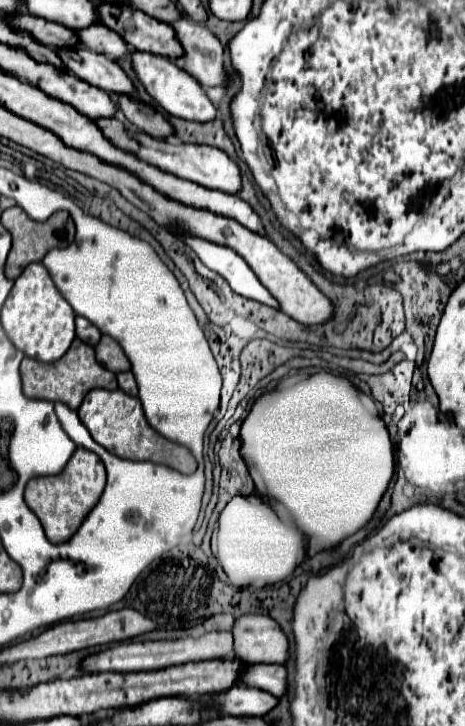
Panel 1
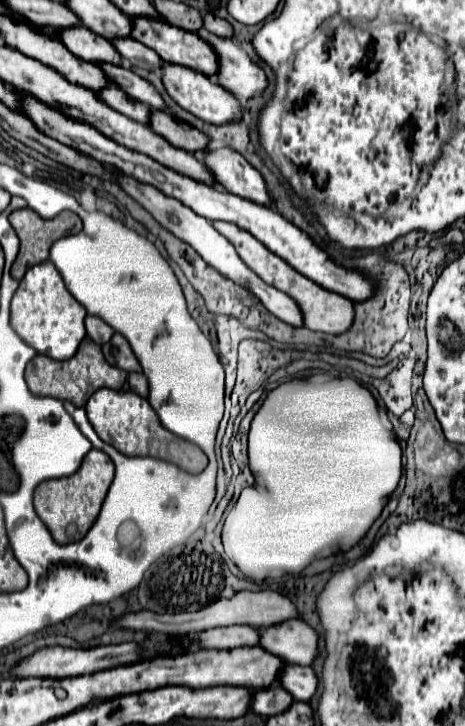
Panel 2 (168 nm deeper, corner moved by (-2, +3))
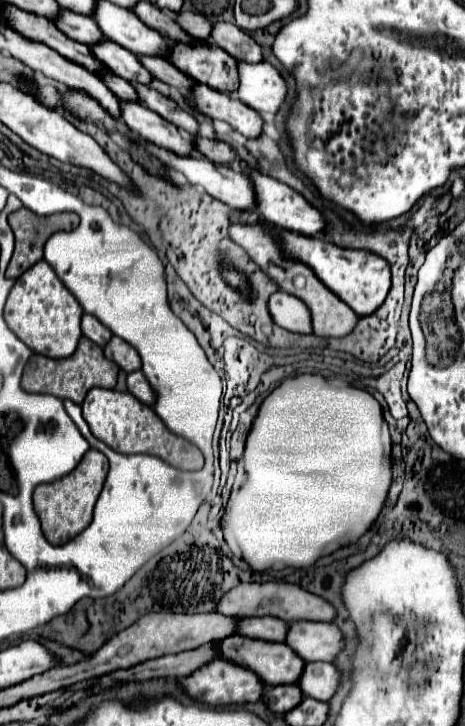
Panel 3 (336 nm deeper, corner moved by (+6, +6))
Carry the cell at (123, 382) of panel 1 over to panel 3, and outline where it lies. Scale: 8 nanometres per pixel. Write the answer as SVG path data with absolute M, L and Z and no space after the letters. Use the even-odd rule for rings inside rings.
M141 370L131 372L131 374L127 376L127 390L129 390L137 400L141 400L143 404L153 404L153 402L155 402L155 394L153 394L153 390L151 390L151 386L149 386L149 382L147 382L147 378L143 376Z

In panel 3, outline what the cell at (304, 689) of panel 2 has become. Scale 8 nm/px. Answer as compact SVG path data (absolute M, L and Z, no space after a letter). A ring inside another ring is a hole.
M307 662L297 684L303 696L311 696L315 700L327 702L337 690L339 674L335 666L331 666L329 662Z

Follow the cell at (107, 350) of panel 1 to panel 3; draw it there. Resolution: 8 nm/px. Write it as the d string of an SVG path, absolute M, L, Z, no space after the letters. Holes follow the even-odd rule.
M113 336L103 350L105 350L105 356L109 360L113 360L125 372L135 372L141 368L141 358L139 358L137 350L131 344L127 344L125 340L121 340L119 336Z

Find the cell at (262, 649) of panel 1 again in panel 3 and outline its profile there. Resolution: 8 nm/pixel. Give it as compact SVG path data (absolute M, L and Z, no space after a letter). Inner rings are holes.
M293 622L285 642L307 662L331 662L343 646L341 632L331 622Z

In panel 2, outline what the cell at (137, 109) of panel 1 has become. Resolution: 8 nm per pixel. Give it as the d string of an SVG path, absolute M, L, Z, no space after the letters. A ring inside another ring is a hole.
M165 111L151 113L151 129L183 151L199 153L199 151L207 151L209 147L209 137L205 133L187 125L185 121L177 121L173 115Z

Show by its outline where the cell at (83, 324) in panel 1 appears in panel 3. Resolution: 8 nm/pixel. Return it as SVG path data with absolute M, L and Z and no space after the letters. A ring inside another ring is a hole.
M83 314L83 322L81 322L81 330L83 330L83 334L89 338L89 340L93 340L95 344L99 344L99 346L105 346L107 344L107 340L111 340L111 330L107 328L107 326L103 326L95 316L91 316L91 314Z

